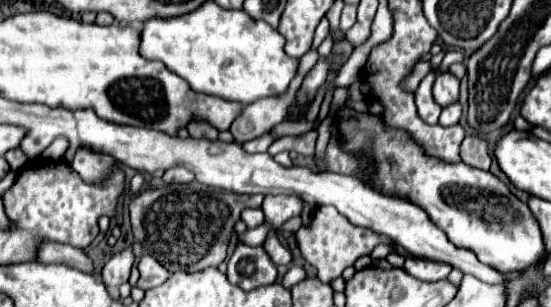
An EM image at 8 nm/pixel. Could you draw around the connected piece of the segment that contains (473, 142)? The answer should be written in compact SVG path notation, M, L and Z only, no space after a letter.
M471 135L471 137L463 139L463 143L461 143L461 159L463 159L463 163L467 163L467 165L471 165L475 169L483 169L483 171L489 171L489 165L491 165L489 147L477 135Z

